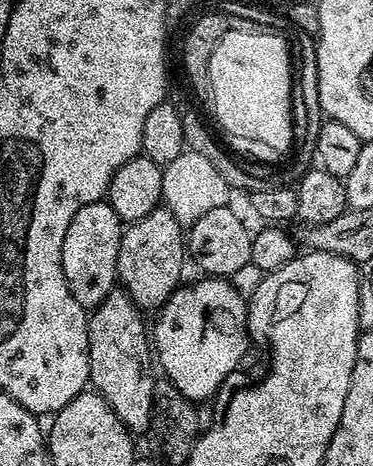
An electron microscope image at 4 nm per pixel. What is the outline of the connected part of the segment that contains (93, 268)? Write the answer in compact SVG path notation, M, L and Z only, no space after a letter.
M104 200L82 206L74 214L70 226L66 230L66 238L62 242L62 270L66 274L66 286L70 286L70 294L74 294L74 302L86 310L94 310L117 287L118 277L118 246L120 245L120 233L122 221L118 214Z

